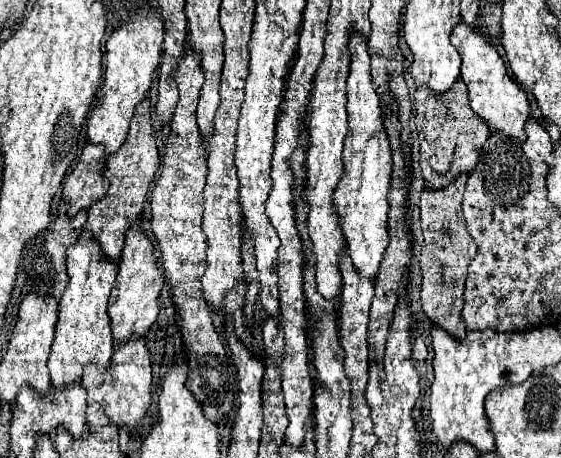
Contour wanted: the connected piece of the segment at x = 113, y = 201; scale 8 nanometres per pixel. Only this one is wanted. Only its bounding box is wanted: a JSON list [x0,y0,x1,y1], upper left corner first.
[84,96,160,262]

